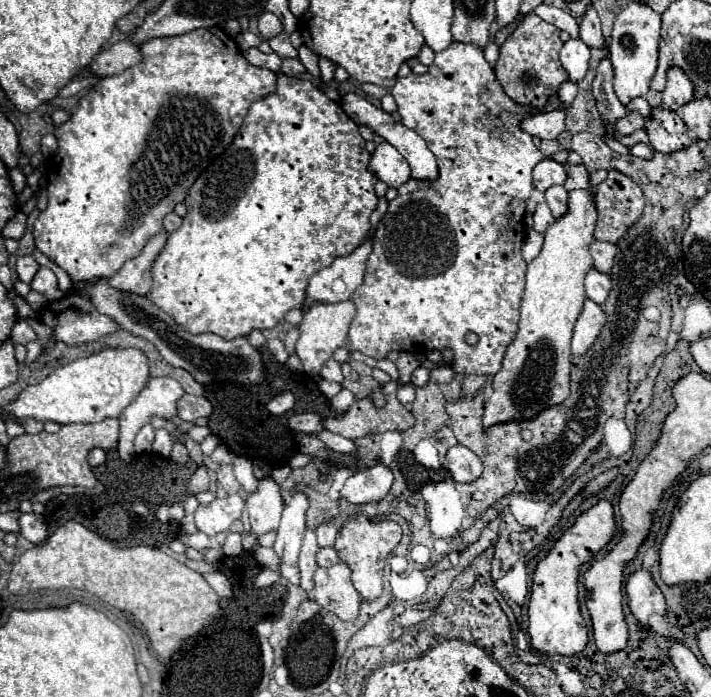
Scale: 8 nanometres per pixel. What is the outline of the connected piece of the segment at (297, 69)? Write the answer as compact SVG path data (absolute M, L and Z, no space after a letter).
M283 59L281 73L285 73L285 75L301 75L303 71L305 69L303 69L303 65L297 59Z

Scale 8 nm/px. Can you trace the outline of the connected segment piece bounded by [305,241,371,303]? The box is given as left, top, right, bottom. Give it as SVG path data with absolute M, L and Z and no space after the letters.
M365 241L351 255L335 259L329 267L317 271L309 279L305 303L309 301L339 303L351 299L355 289L363 283L369 253L371 253L371 241Z

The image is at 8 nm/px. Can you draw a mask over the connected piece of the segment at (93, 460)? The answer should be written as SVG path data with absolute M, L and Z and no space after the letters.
M93 447L89 451L89 455L87 455L87 461L89 461L91 467L99 467L99 465L103 465L107 461L107 451L101 449L101 447Z

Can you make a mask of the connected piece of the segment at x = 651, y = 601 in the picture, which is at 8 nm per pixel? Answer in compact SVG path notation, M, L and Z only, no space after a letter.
M643 567L637 569L629 577L625 589L627 589L627 597L629 597L629 609L643 627L649 627L647 619L651 613L665 613L663 591L655 585L655 581L647 569L643 569Z

